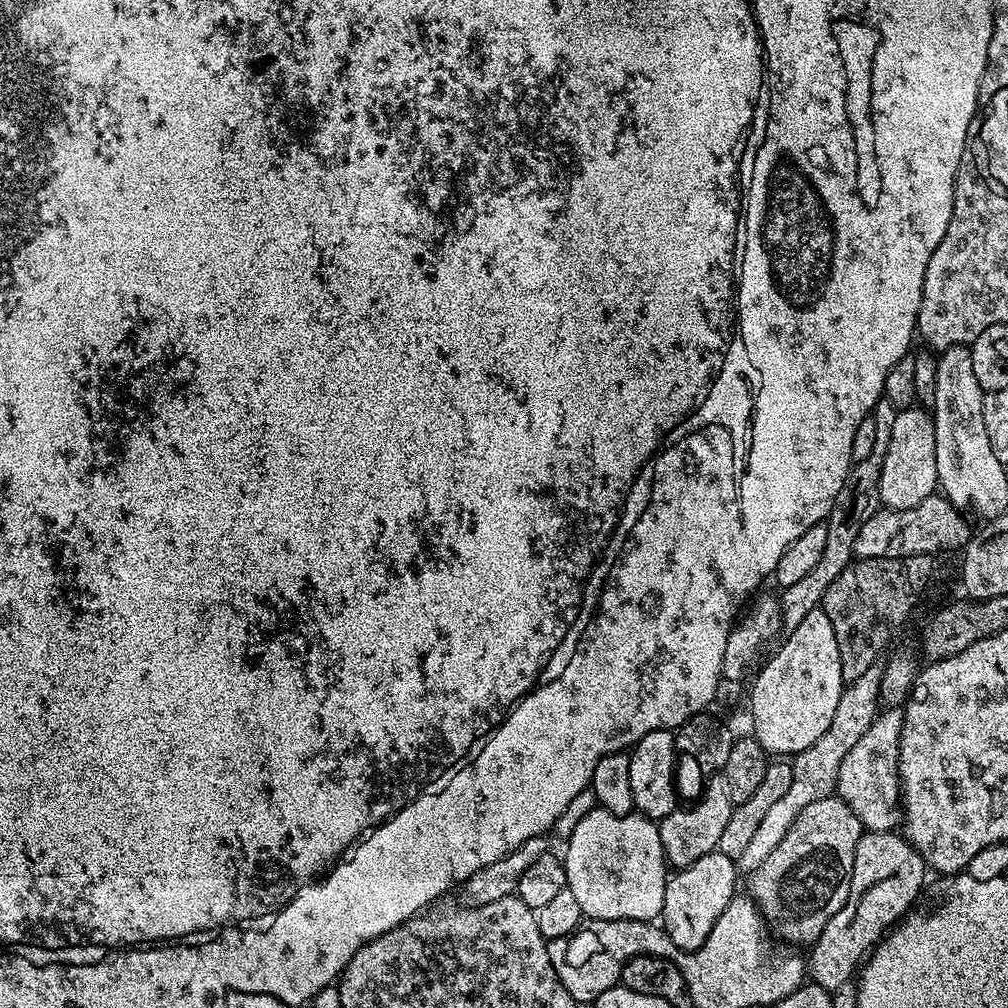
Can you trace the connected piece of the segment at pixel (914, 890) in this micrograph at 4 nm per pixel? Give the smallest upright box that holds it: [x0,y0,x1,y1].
[806,831,926,990]

